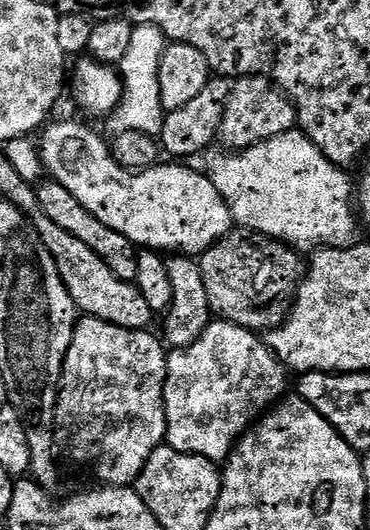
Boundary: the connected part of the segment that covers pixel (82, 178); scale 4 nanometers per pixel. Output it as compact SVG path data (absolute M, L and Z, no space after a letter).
M82 124L45 125L41 133L40 155L42 167L57 184L64 186L88 214L96 214L104 226L112 226L124 238L128 238L139 249L159 254L181 254L191 258L201 257L212 245L232 231L232 219L229 206L217 192L216 186L210 181L209 175L197 172L194 168L186 168L182 162L159 162L152 170L143 172L125 172L110 155L110 144L102 141L96 133Z

